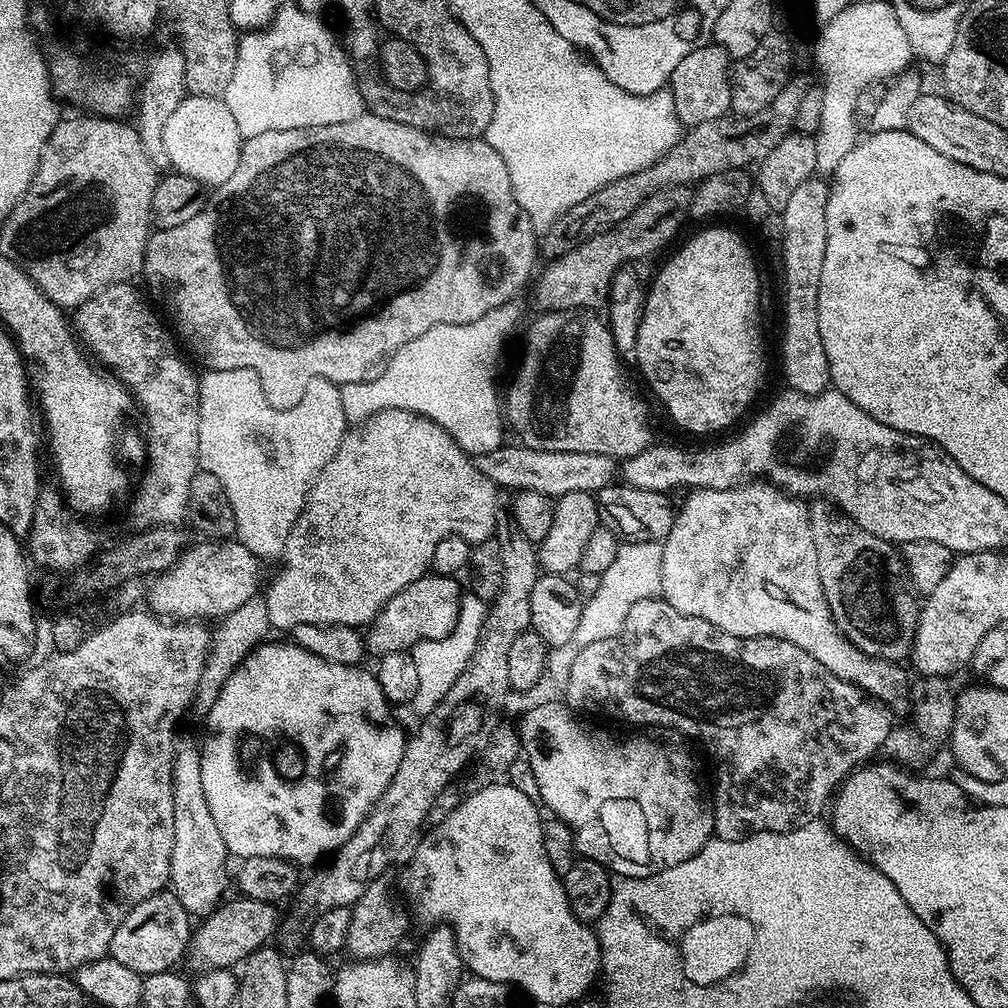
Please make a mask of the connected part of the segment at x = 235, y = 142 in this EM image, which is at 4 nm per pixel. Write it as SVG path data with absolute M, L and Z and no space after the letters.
M188 95L166 122L163 135L169 165L179 174L215 188L234 174L244 137L221 97Z

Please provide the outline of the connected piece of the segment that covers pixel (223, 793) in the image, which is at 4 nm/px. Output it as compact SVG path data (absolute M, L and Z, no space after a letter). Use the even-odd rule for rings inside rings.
M295 642L268 643L257 644L230 674L206 718L212 733L202 740L199 749L202 785L210 812L233 857L311 852L294 858L297 865L305 866L320 855L329 855L324 846L316 851L316 844L339 845L349 832L358 830L359 821L366 819L366 806L380 801L382 788L390 786L398 762L402 762L406 732L392 721L393 709L369 669L326 662L326 658L310 654ZM243 740L248 740L252 749L240 756Z

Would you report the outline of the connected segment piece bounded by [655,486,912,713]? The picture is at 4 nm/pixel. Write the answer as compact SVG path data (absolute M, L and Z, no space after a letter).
M694 486L683 493L684 501L679 501L676 510L676 521L674 530L670 530L664 543L659 545L658 566L656 567L656 594L655 599L670 610L678 618L687 620L697 620L711 628L721 628L727 632L734 632L741 636L773 636L783 640L796 640L813 652L821 662L832 671L833 677L837 681L847 682L852 685L866 687L871 693L878 694L886 702L888 708L893 713L899 713L905 705L905 699L912 685L903 673L902 668L895 659L891 660L891 655L881 654L872 651L864 644L859 644L849 632L845 632L840 621L832 613L832 607L828 605L828 595L822 582L822 574L818 570L818 562L814 558L814 542L810 542L810 526L806 522L806 504L798 495L781 490L771 490L772 492L751 492L748 486L739 486L724 490L713 490L701 486Z

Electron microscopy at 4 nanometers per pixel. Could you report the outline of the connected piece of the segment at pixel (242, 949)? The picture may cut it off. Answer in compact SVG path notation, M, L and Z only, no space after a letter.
M235 898L221 903L219 908L203 921L204 924L195 929L186 953L187 963L192 963L197 973L215 972L217 970L232 970L243 965L252 952L265 947L268 940L277 935L278 925L282 920L275 903L267 900L250 900Z

